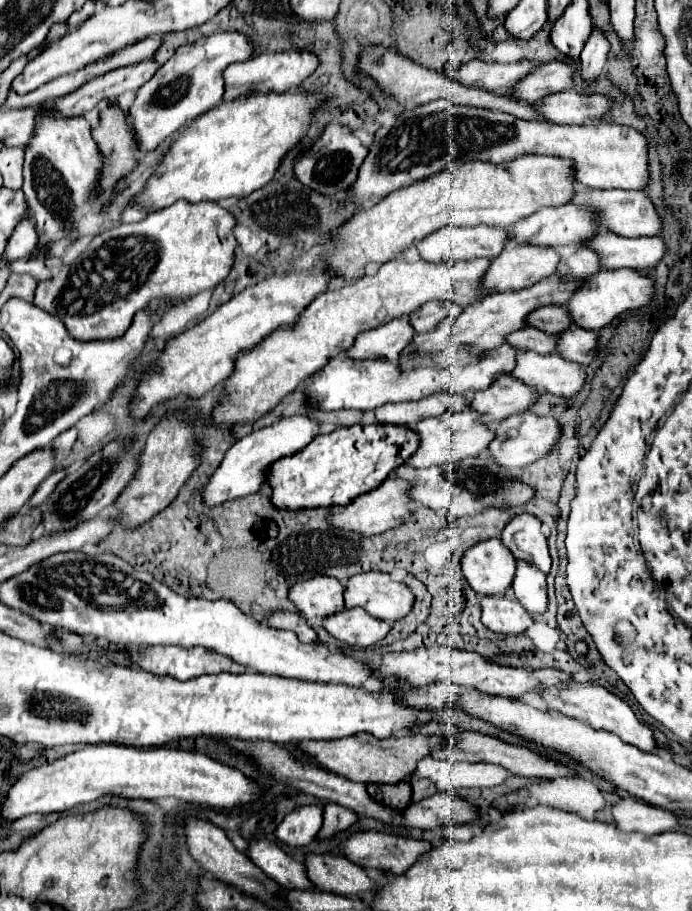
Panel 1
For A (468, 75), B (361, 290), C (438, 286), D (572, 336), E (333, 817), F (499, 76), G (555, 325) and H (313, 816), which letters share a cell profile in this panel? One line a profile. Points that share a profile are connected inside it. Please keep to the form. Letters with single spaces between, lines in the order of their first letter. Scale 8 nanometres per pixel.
A F
B C
D
E
G
H

